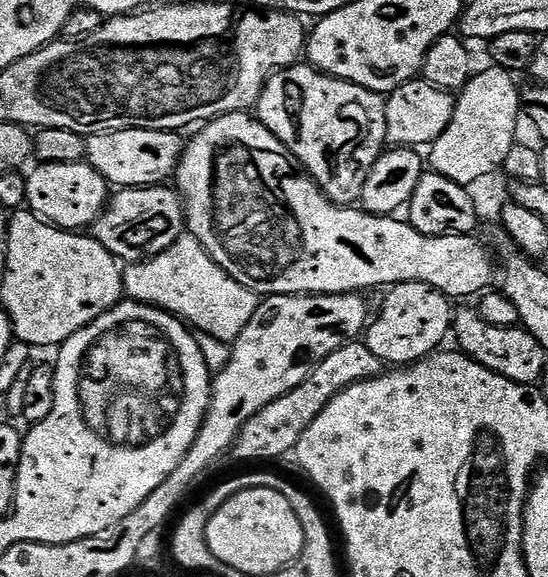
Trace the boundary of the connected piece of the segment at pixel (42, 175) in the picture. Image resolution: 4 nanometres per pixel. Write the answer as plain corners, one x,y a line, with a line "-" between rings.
86,161
78,163
40,163
32,172
27,172
27,206
47,219
54,227
63,227
73,233
91,228
108,206
110,185

